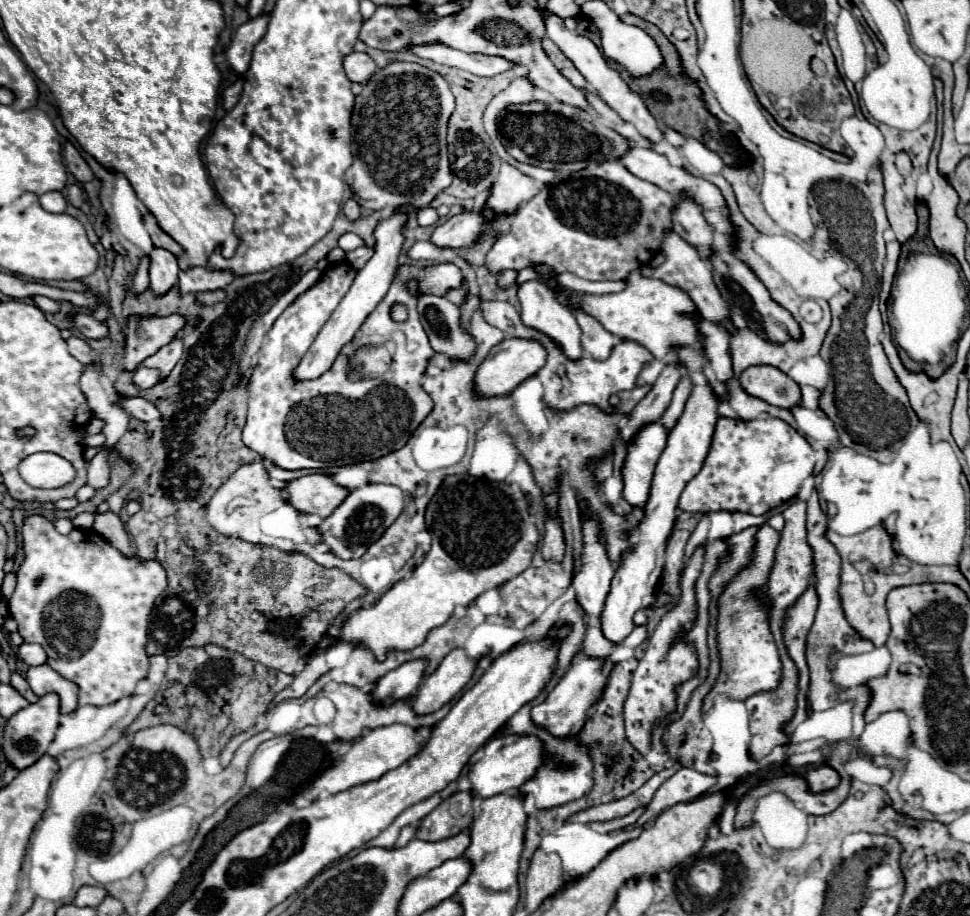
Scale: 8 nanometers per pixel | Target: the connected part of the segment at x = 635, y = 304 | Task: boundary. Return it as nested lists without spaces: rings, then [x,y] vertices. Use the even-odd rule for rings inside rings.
[[[634,271],[628,275],[628,285],[620,293],[612,295],[582,295],[576,291],[556,291],[556,297],[566,307],[580,305],[586,313],[596,317],[610,333],[632,339],[644,345],[656,359],[666,359],[672,353],[672,347],[676,345],[690,345],[700,343],[704,335],[700,333],[700,313],[696,311],[696,305],[680,287],[672,287],[658,279],[646,279],[640,275],[640,271]]]

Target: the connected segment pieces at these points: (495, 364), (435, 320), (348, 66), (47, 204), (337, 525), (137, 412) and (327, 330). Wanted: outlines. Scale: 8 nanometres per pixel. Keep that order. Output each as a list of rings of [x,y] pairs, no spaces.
[[[504,339],[490,351],[488,359],[478,367],[474,385],[482,397],[508,395],[524,379],[528,379],[536,371],[540,371],[540,367],[544,367],[546,357],[548,357],[548,353],[544,351],[544,347],[540,347],[540,343],[536,343],[536,339]]]
[[[422,295],[418,299],[418,313],[420,313],[420,323],[430,339],[430,345],[436,353],[448,355],[452,361],[470,361],[476,353],[476,341],[474,337],[460,325],[460,309],[450,303],[446,297],[436,297],[436,295]]]
[[[350,53],[346,59],[344,59],[344,71],[348,75],[350,81],[356,81],[356,83],[368,83],[368,79],[376,73],[376,63],[372,57],[368,57],[366,53]]]
[[[58,191],[44,193],[44,195],[40,195],[38,199],[40,199],[42,209],[46,209],[48,213],[64,213],[64,209],[66,209],[66,199],[64,199],[64,195],[58,193]]]
[[[368,483],[360,489],[352,489],[336,511],[324,519],[318,531],[332,553],[340,555],[342,559],[358,559],[400,517],[400,511],[404,511],[404,495],[396,485]]]
[[[118,395],[118,399],[114,401],[114,405],[122,407],[130,417],[142,419],[142,421],[152,421],[152,419],[160,419],[160,411],[146,401],[144,397],[128,397],[128,395]]]
[[[392,213],[390,217],[386,219],[380,219],[376,229],[374,229],[374,255],[368,259],[368,263],[358,271],[350,291],[346,293],[346,297],[340,301],[340,305],[336,307],[336,311],[332,313],[332,317],[326,321],[326,325],[320,329],[316,341],[312,343],[312,347],[308,349],[308,353],[302,357],[300,365],[296,367],[294,371],[294,377],[296,379],[316,379],[320,377],[324,371],[328,371],[334,363],[334,359],[338,357],[340,349],[354,337],[354,333],[358,331],[358,327],[364,323],[364,319],[376,309],[376,305],[382,301],[382,297],[386,295],[392,279],[394,279],[394,273],[396,273],[396,267],[398,267],[398,257],[400,257],[400,251],[404,247],[404,225],[408,221],[408,215],[406,213]]]

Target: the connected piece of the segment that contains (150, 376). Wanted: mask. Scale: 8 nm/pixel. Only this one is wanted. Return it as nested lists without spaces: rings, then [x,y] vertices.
[[[138,367],[138,371],[136,371],[136,375],[134,375],[134,383],[140,387],[140,389],[148,389],[148,387],[152,387],[152,385],[156,385],[158,383],[158,377],[160,377],[160,373],[158,371],[152,371],[152,369],[148,369],[148,367]]]

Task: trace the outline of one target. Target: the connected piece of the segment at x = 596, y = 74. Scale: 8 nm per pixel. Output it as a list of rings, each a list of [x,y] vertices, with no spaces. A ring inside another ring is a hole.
[[[544,15],[544,23],[546,23],[546,33],[548,37],[562,49],[562,53],[576,65],[576,69],[586,77],[586,81],[598,91],[598,95],[624,119],[624,121],[630,121],[638,133],[646,139],[650,139],[652,143],[660,143],[664,139],[664,133],[662,133],[662,127],[660,123],[652,117],[652,113],[644,107],[644,101],[640,99],[638,93],[634,93],[618,75],[618,71],[610,69],[602,51],[586,37],[580,37],[578,33],[566,29],[564,25],[564,19],[556,19],[556,15]]]

